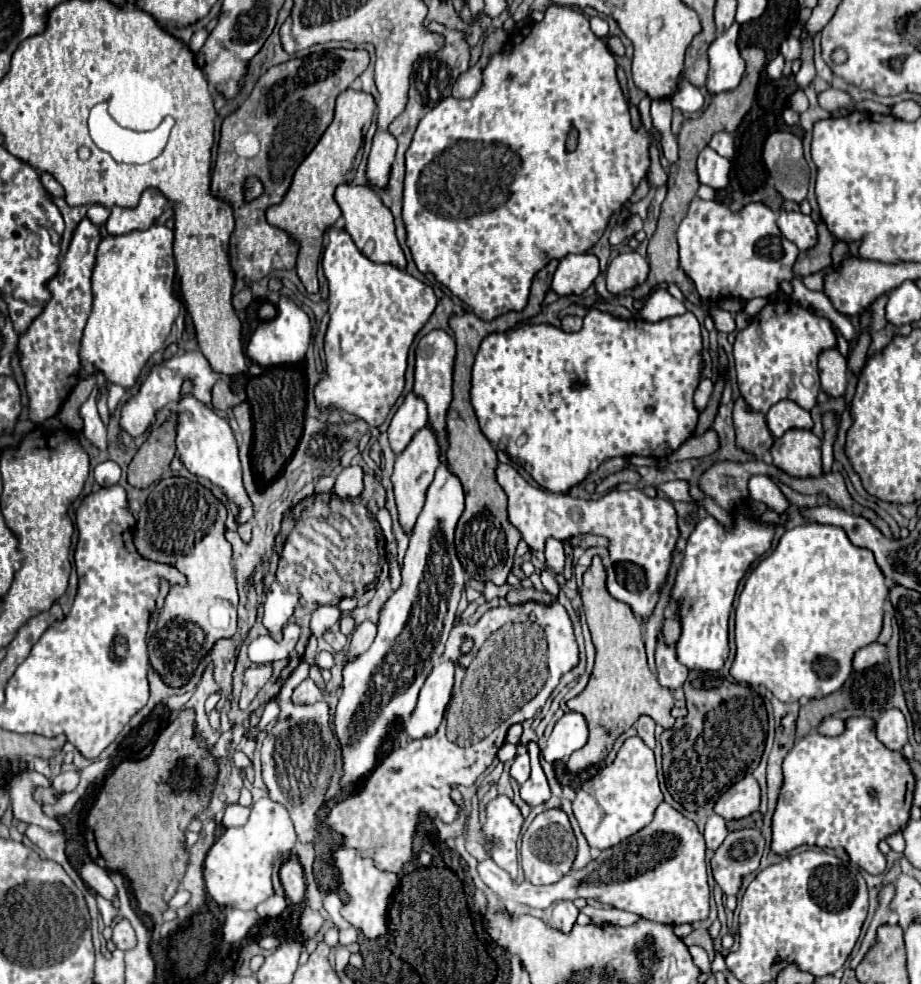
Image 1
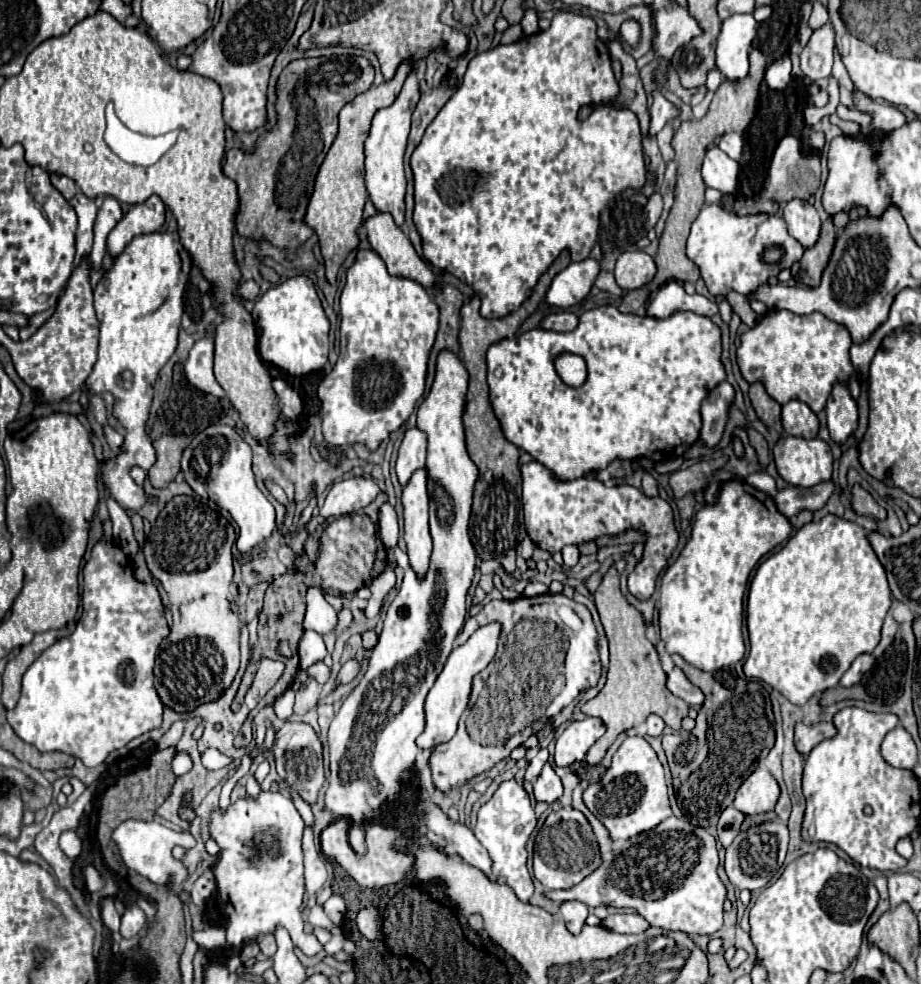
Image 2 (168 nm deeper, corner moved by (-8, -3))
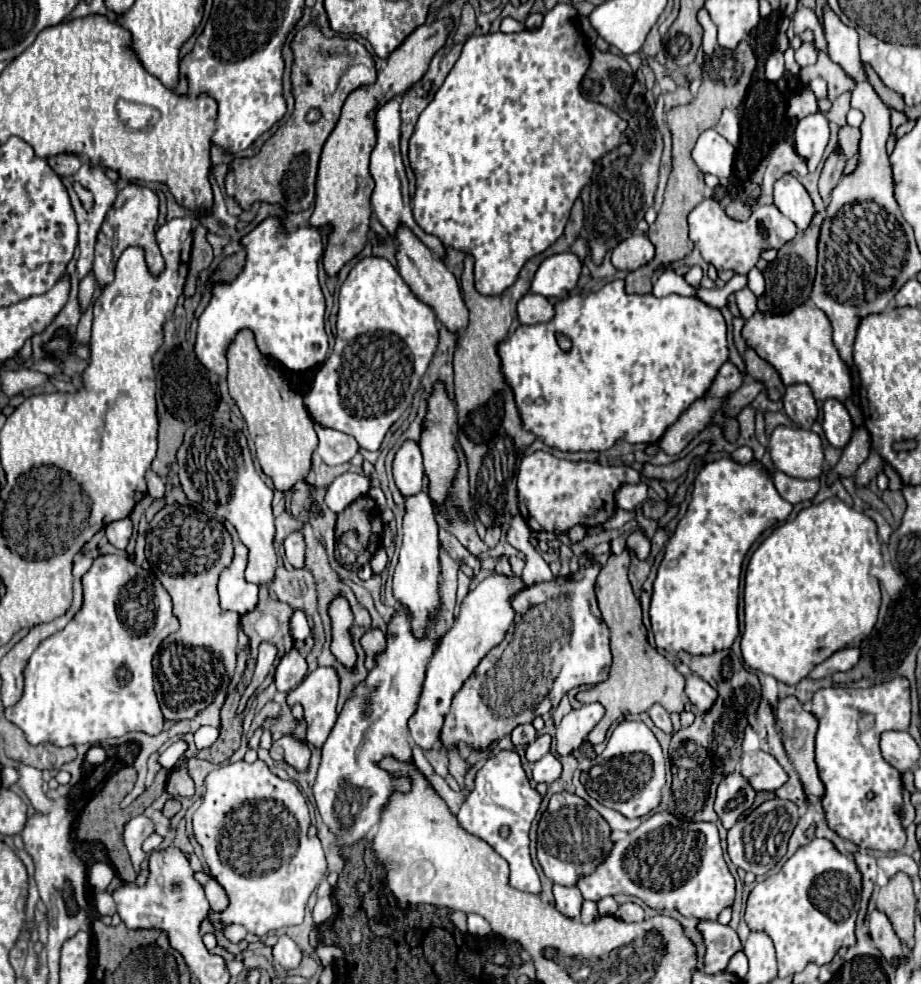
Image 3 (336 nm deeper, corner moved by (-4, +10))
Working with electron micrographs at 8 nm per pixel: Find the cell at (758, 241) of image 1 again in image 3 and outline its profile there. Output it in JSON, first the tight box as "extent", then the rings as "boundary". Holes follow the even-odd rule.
{"extent":[689,198,797,274],"boundary":[[[705,198],[689,214],[689,238],[701,252],[703,260],[721,270],[733,270],[737,274],[747,274],[765,250],[779,250],[783,244],[791,242],[797,234],[795,224],[779,212],[775,204],[755,206],[749,220],[741,222],[725,214],[715,198]]]}

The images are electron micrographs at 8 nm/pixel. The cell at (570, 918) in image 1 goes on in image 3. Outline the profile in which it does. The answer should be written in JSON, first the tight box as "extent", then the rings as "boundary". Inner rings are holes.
{"extent":[553,884,583,918],"boundary":[[[555,884],[553,886],[553,896],[555,896],[555,906],[561,914],[565,914],[567,918],[579,918],[583,896],[575,886]]]}

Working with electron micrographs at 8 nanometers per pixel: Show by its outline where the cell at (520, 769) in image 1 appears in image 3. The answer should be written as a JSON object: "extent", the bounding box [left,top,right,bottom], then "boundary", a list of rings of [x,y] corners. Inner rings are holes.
{"extent":[525,734,551,762],"boundary":[[[547,734],[537,736],[537,738],[527,746],[525,758],[527,758],[529,762],[537,762],[539,758],[543,758],[543,756],[549,752],[549,748],[551,748],[551,736],[547,736]]]}

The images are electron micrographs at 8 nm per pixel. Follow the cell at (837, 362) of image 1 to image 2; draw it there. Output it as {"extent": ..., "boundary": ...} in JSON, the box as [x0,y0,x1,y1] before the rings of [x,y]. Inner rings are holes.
{"extent":[825,385,857,445],"boundary":[[[835,385],[825,407],[829,435],[837,445],[843,445],[857,429],[857,403],[851,399],[849,389]]]}

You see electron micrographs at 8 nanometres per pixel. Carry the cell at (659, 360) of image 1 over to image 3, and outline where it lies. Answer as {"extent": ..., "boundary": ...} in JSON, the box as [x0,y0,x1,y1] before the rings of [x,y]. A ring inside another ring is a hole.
{"extent":[497,280,727,452],"boundary":[[[615,280],[615,282],[605,284],[599,292],[593,292],[593,294],[587,294],[587,296],[569,296],[565,300],[559,300],[555,304],[555,318],[551,322],[535,324],[535,326],[521,324],[513,334],[509,334],[505,340],[499,342],[497,352],[499,352],[499,358],[501,358],[501,372],[503,372],[507,384],[511,386],[511,390],[515,394],[515,404],[519,408],[523,428],[533,432],[547,446],[557,448],[561,452],[601,452],[601,450],[611,448],[617,440],[625,440],[629,444],[655,444],[655,442],[659,442],[659,438],[667,432],[667,428],[673,426],[677,422],[677,418],[697,398],[701,398],[707,392],[707,388],[711,386],[717,370],[727,362],[727,326],[725,326],[725,320],[723,320],[721,312],[717,308],[707,306],[699,298],[687,298],[687,296],[679,296],[679,294],[671,294],[671,296],[665,296],[665,298],[655,298],[653,294],[643,294],[643,296],[625,294],[623,280]],[[555,332],[561,332],[561,334],[571,338],[571,342],[573,342],[571,352],[563,352],[557,346]],[[537,398],[543,398],[545,402],[541,406],[537,406],[535,404]]]}

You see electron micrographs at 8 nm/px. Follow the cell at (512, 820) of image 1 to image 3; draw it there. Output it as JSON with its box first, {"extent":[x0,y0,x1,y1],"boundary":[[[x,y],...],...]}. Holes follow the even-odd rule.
{"extent":[457,750,541,894],"boundary":[[[511,750],[511,752],[497,752],[483,764],[483,768],[477,772],[475,788],[469,792],[467,800],[463,802],[457,814],[457,820],[463,830],[491,844],[491,848],[495,848],[495,852],[499,852],[499,856],[503,856],[509,862],[511,886],[531,894],[541,892],[539,874],[533,868],[529,856],[529,828],[539,806],[541,806],[541,794],[535,788],[531,788],[529,778],[521,768],[519,754]],[[501,828],[509,828],[507,838],[501,836]]]}

